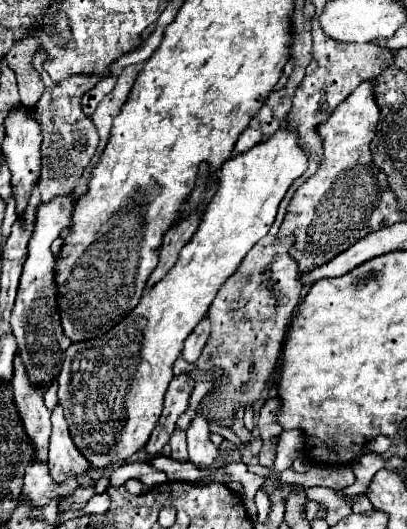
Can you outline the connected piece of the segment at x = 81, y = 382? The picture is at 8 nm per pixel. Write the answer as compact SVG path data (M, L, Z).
M283 122L269 138L223 162L219 170L219 188L209 202L197 232L183 246L177 264L167 272L167 278L143 294L141 302L127 314L127 318L123 318L107 334L87 342L73 342L67 348L67 358L63 360L63 370L57 378L59 402L65 408L65 418L69 422L69 432L75 446L95 468L105 468L117 460L125 460L147 444L147 438L161 416L163 396L173 378L171 368L183 350L185 338L205 318L219 286L237 270L247 250L251 250L251 246L255 246L269 232L279 202L283 200L287 188L307 170L307 162L307 152L301 146L299 132L287 122Z

